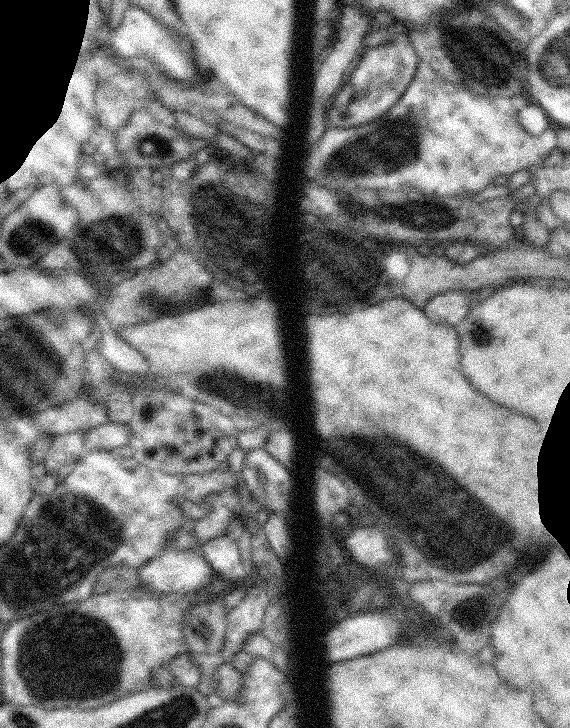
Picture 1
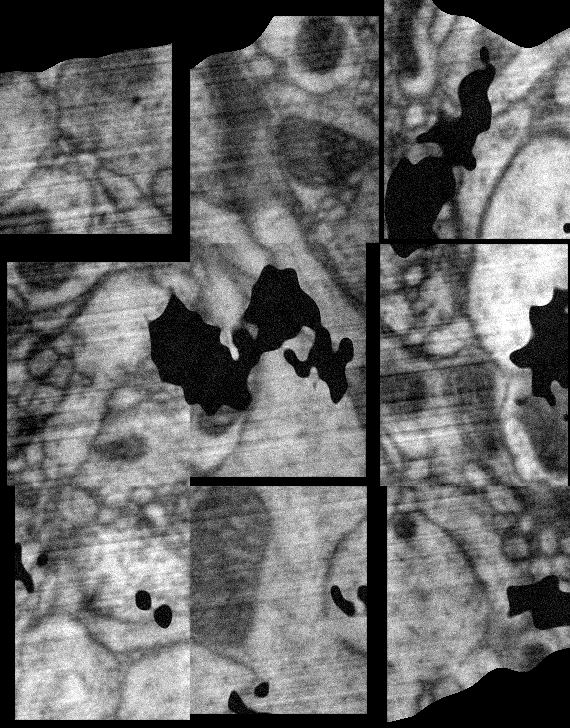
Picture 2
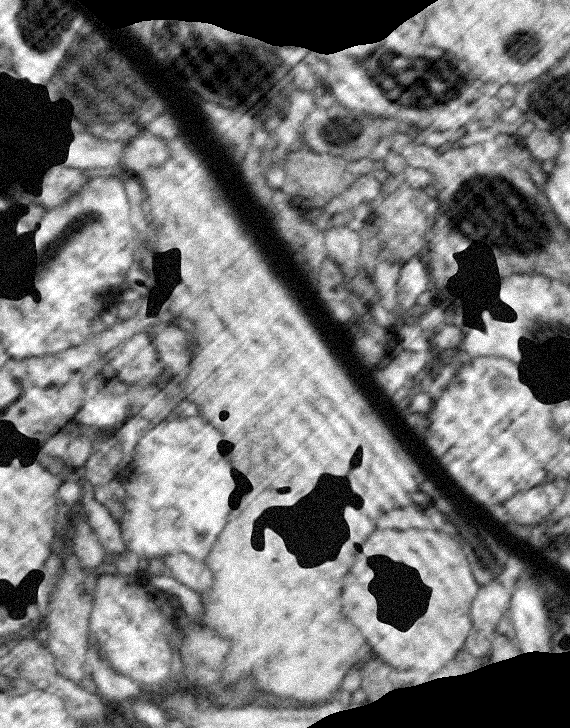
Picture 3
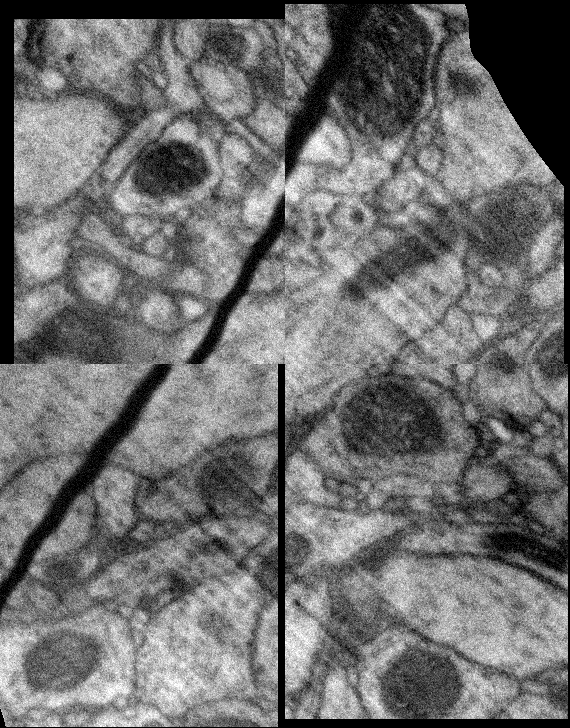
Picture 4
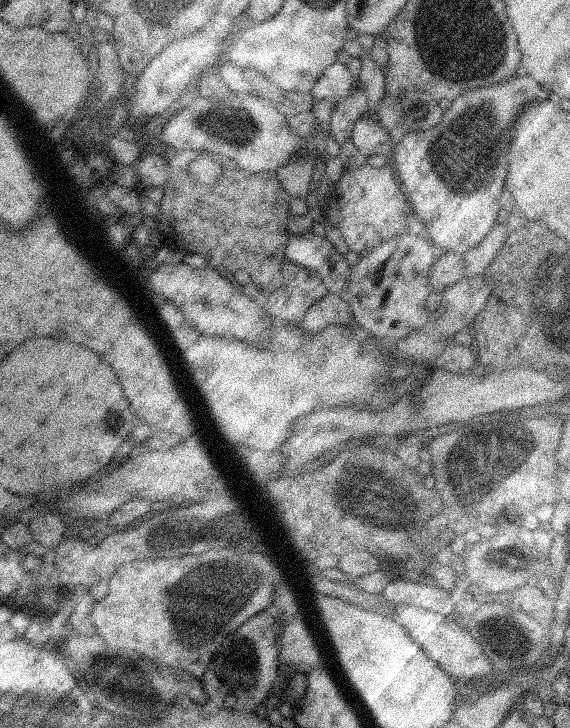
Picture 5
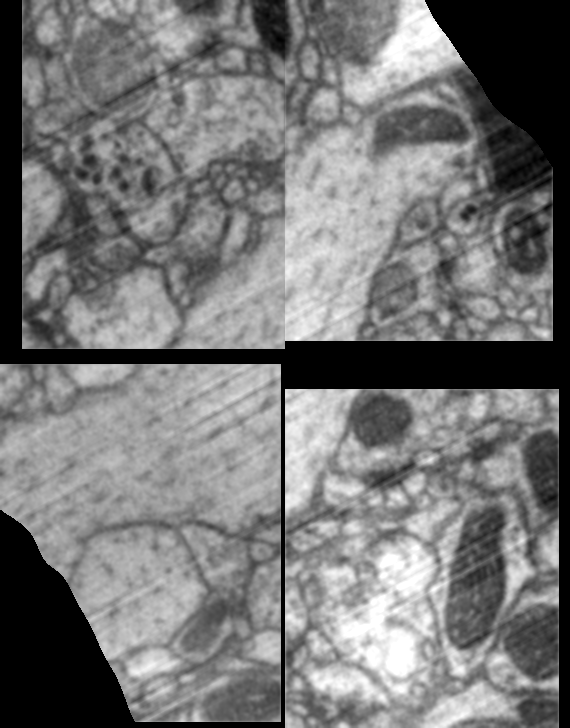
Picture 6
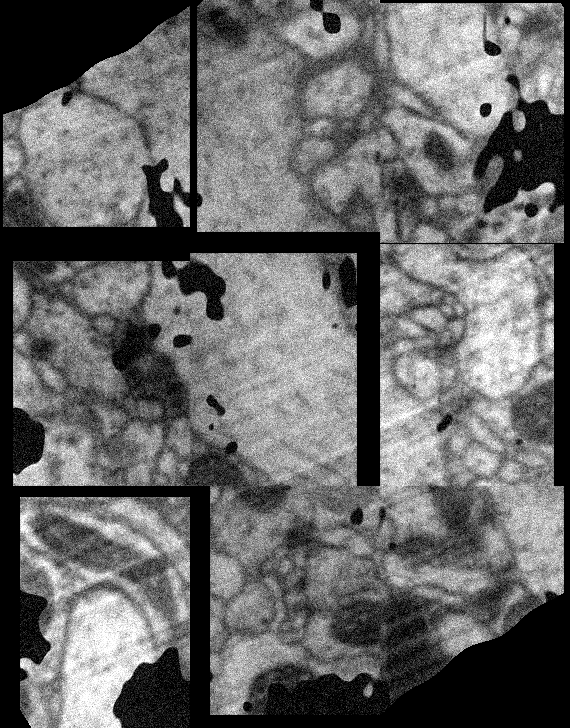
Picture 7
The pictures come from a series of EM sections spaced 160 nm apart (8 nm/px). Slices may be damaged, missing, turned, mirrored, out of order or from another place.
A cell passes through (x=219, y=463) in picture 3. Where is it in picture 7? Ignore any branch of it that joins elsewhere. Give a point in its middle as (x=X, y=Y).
(x=363, y=170)

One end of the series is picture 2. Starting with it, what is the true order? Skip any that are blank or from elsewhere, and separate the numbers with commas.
2, 5, 1, 4, 7, 6, 3

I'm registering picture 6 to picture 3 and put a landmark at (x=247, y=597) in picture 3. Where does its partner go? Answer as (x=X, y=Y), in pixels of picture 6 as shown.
(x=50, y=461)

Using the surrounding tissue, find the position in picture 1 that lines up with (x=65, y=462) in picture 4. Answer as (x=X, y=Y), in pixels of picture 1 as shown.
(x=518, y=398)

